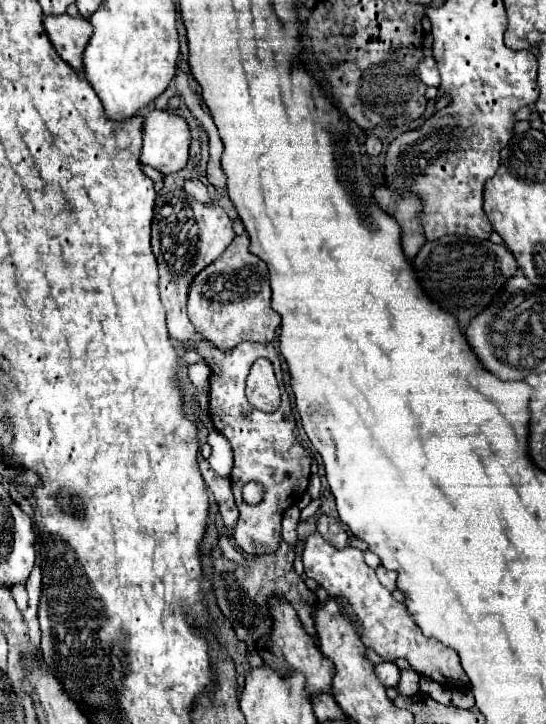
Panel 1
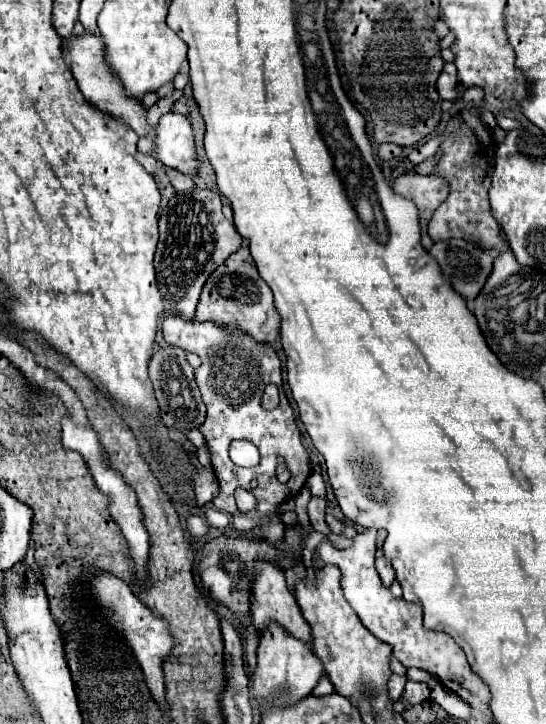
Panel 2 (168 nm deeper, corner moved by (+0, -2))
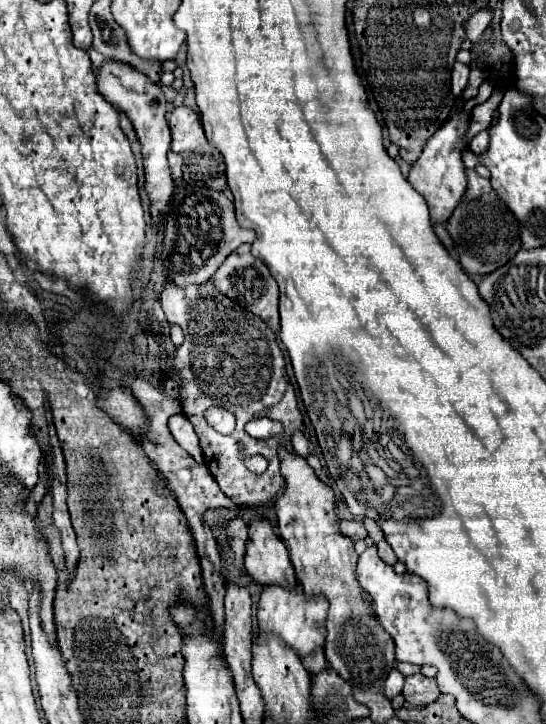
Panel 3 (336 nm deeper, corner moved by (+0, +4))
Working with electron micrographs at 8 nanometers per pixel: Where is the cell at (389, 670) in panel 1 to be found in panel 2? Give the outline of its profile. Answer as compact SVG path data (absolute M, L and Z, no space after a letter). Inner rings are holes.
M398 674L390 676L390 680L388 680L388 692L390 692L392 700L398 700L402 696L404 684L406 684L406 676L398 676Z

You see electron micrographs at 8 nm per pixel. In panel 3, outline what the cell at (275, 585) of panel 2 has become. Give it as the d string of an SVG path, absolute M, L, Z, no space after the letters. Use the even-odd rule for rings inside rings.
M252 518L250 520L250 528L248 528L248 552L244 558L244 566L248 570L248 574L260 582L262 586L268 584L280 584L286 588L294 588L296 586L296 576L294 576L294 568L292 568L292 560L288 558L288 548L284 546L284 542L280 542L280 536L274 532L272 522L268 518Z

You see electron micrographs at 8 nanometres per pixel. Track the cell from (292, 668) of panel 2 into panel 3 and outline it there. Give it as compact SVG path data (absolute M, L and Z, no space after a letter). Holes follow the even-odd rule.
M264 586L260 604L258 604L258 626L262 630L262 636L276 634L280 636L290 648L296 650L296 654L308 656L318 646L324 646L324 628L320 622L324 622L328 612L328 602L324 598L304 598L302 590L284 590L284 586Z

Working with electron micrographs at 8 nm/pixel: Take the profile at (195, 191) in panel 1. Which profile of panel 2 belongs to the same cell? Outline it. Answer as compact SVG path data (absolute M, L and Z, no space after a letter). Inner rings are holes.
M166 168L166 174L168 174L168 178L170 178L170 182L172 182L172 186L174 186L176 192L194 190L194 180L192 180L192 176L186 176L186 174L178 172L178 170L168 170L168 168Z

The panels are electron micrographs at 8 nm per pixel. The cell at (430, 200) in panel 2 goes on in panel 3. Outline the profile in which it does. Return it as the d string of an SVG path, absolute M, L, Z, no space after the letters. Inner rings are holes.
M466 110L456 112L424 146L422 156L418 158L416 164L412 164L408 182L414 186L416 192L424 196L430 208L430 218L432 222L446 222L454 208L458 206L460 198L464 196L464 190L468 186L466 174L464 174L464 162L462 162L462 152L468 148L466 144L466 132L470 126L470 114Z

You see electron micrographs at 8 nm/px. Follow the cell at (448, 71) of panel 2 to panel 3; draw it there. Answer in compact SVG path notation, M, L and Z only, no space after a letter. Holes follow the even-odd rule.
M456 62L454 64L454 70L452 70L452 92L454 96L460 96L468 84L468 72L470 72L470 66L468 64L462 64L462 62Z

